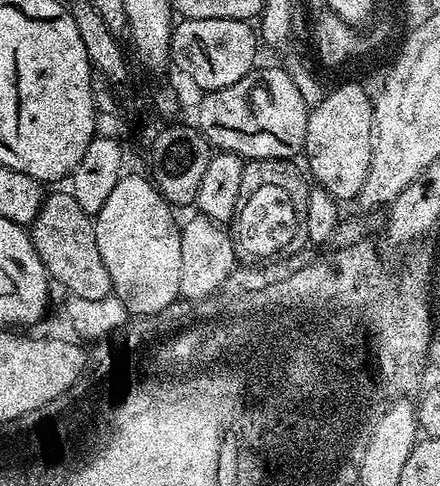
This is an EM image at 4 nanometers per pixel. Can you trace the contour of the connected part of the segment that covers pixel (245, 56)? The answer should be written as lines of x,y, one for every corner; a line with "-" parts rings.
234,18
181,19
172,29
170,60
173,65
176,63
200,87
201,93
213,92
222,90
226,86
234,86
234,82
238,82
238,78
246,78
246,74
257,67
256,44
258,45
258,32
249,21

